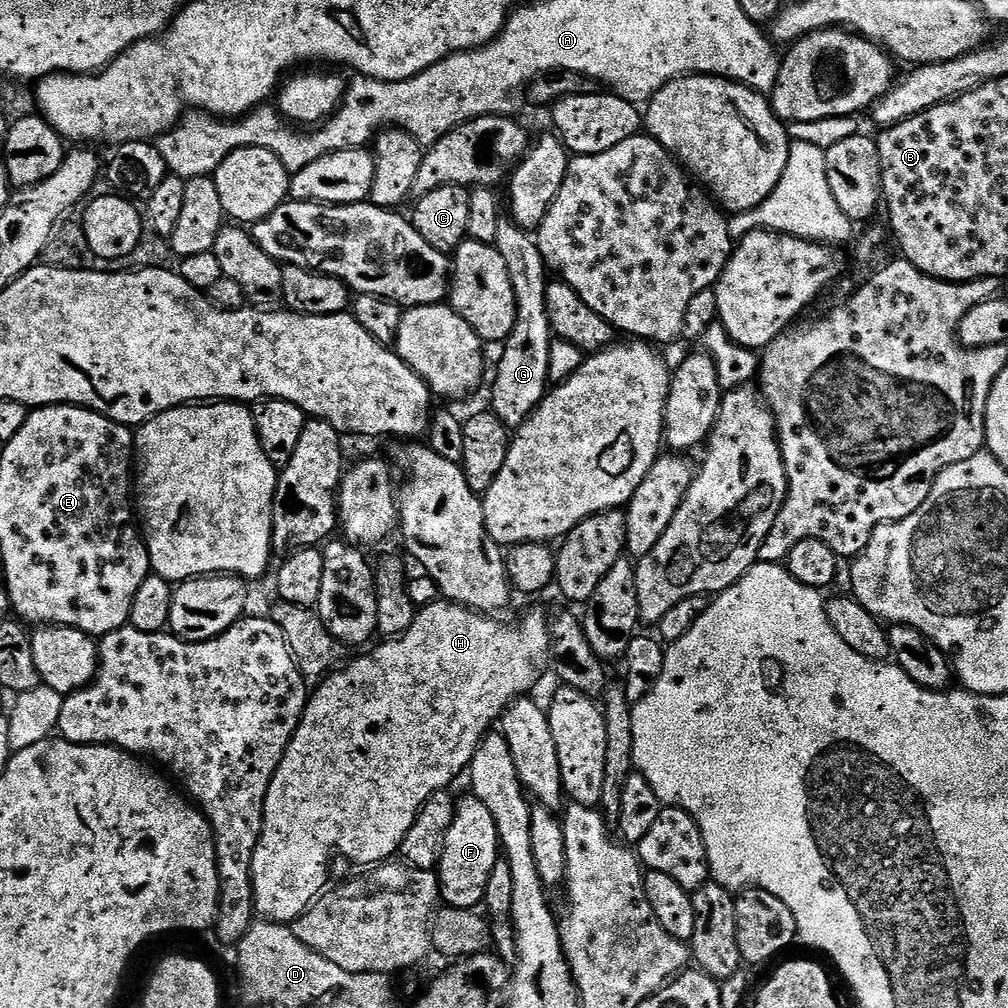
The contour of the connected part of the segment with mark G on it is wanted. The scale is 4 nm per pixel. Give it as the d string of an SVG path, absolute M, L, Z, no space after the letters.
M511 218L498 222L498 238L495 242L498 254L506 262L510 282L514 286L516 299L516 321L514 330L503 341L504 353L496 364L496 377L492 380L493 412L509 430L515 430L526 422L526 418L543 402L549 391L548 367L550 346L554 339L552 323L546 310L546 290L550 283L550 269L538 250L535 235L529 229L518 226Z

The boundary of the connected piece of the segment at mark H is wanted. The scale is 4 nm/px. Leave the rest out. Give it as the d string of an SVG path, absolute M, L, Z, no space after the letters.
M437 599L437 604L428 604L419 609L414 622L400 636L385 639L373 652L360 656L357 660L349 659L339 670L333 671L315 685L309 695L308 704L300 719L300 725L288 744L286 754L270 782L270 790L264 803L264 821L258 846L254 850L252 863L252 885L256 899L256 916L268 922L291 925L304 911L329 887L328 863L337 852L356 864L379 866L391 861L399 853L406 838L406 830L414 826L414 818L435 792L443 792L459 776L467 773L468 765L474 758L474 750L482 742L486 733L493 731L494 725L515 700L527 697L528 692L540 680L540 667L545 667L550 656L550 620L540 612L528 612L517 624L503 624L500 618L483 612L473 612L450 600Z

